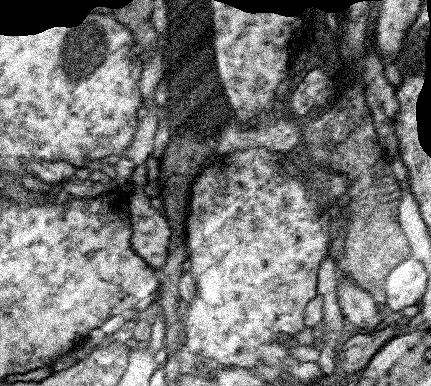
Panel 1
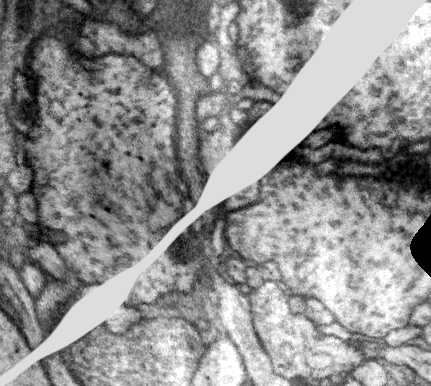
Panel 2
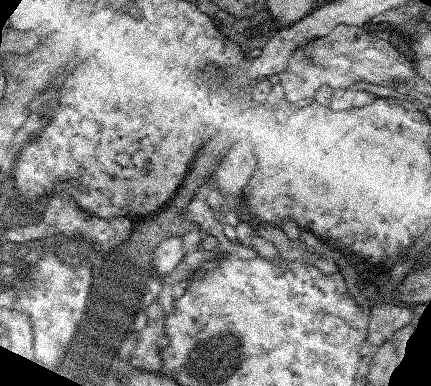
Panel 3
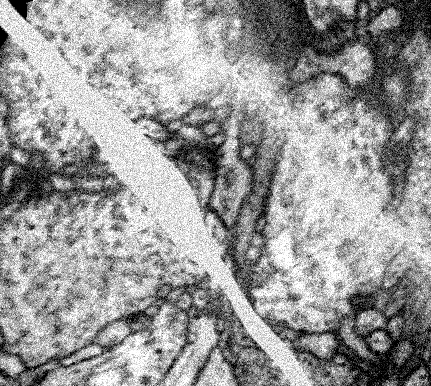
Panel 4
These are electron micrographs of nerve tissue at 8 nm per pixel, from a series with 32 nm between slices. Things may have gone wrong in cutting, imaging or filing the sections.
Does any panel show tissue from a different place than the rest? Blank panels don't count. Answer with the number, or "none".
none

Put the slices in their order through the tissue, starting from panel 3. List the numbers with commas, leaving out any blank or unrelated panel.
3, 2, 4, 1

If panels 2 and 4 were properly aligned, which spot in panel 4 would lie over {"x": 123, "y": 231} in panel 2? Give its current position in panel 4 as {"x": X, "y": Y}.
{"x": 315, "y": 271}

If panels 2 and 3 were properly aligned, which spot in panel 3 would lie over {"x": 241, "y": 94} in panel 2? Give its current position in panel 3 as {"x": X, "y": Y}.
{"x": 222, "y": 240}

